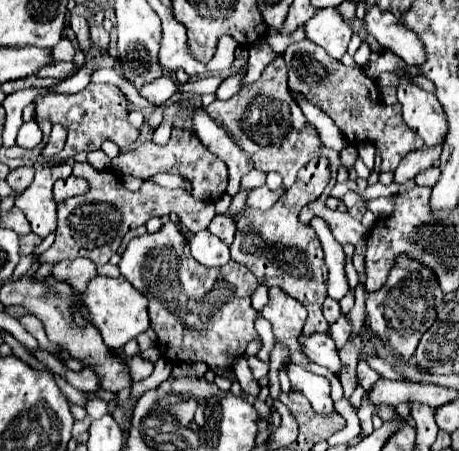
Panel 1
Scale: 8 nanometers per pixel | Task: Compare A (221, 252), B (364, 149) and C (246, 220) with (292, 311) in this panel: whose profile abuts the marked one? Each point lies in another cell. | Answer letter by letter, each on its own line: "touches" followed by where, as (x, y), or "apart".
A: apart
B: apart
C: touches (295, 300)

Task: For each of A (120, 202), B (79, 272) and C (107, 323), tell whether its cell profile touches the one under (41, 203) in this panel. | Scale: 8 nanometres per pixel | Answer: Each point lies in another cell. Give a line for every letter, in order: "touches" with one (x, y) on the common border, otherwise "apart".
A: touches (56, 216)
B: apart
C: apart

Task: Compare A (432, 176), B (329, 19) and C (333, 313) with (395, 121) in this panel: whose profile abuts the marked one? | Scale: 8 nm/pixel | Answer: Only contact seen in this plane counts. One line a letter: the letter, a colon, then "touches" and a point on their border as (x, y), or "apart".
A: apart
B: touches (323, 48)
C: apart

